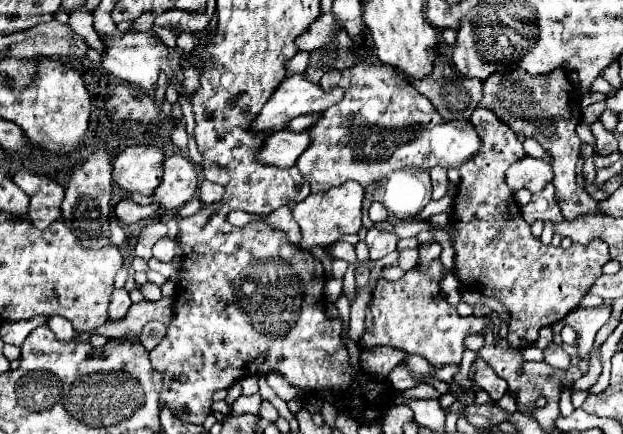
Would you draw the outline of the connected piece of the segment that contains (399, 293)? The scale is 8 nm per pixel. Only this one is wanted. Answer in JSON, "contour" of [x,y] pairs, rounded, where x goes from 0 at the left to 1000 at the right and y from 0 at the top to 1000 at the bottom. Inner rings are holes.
{"contour":[[[705,594],[692,599],[689,613],[673,613],[657,627],[637,650],[624,650],[618,641],[605,645],[605,687],[596,691],[596,724],[599,724],[599,760],[586,760],[586,770],[576,783],[576,811],[599,797],[631,797],[640,806],[650,806],[657,816],[676,816],[692,839],[711,843],[711,839],[740,839],[743,806],[746,806],[746,779],[753,770],[775,774],[775,760],[782,756],[782,733],[769,728],[737,728],[730,705],[711,691],[698,691],[711,677],[708,645],[711,645],[711,608]]]}

